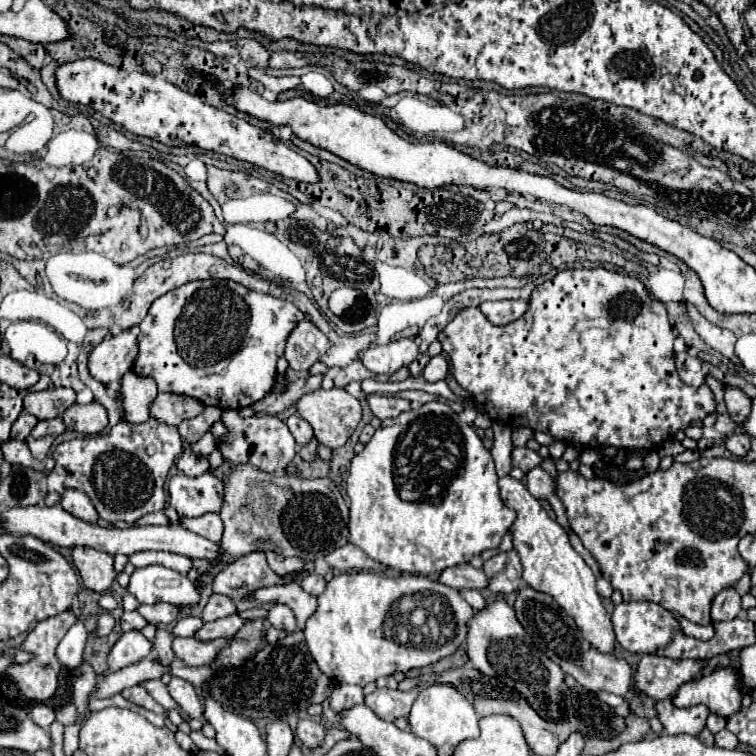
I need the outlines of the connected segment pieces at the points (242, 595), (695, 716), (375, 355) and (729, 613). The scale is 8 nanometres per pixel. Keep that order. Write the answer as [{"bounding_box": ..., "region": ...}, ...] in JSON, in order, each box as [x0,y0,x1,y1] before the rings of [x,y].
[{"bounding_box":[212,552,302,602],"region":[[[252,552],[240,556],[238,560],[230,562],[222,572],[218,572],[212,582],[212,588],[216,594],[224,594],[240,602],[246,600],[252,592],[256,592],[256,588],[294,582],[300,574],[302,570],[280,577],[266,564],[264,552]]]},{"bounding_box":[656,694,710,736],"region":[[[674,694],[656,702],[658,720],[662,722],[664,730],[668,734],[682,734],[684,732],[684,734],[698,736],[706,724],[708,714],[710,714],[708,706],[702,704],[702,706],[690,706],[690,708],[676,708],[672,700],[674,700]]]},{"bounding_box":[360,338,418,374],"region":[[[400,338],[382,346],[372,346],[360,354],[362,364],[374,374],[392,374],[402,366],[408,366],[418,356],[418,344],[414,338]]]},{"bounding_box":[712,588,740,620],"region":[[[726,588],[712,602],[712,620],[732,620],[740,610],[740,594],[734,588]]]}]

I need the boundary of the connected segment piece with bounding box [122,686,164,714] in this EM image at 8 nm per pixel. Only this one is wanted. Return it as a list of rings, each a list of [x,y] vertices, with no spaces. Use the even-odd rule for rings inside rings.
[[[132,686],[132,688],[126,688],[124,692],[122,692],[122,696],[126,698],[126,700],[130,700],[130,702],[134,702],[134,704],[138,704],[138,706],[144,706],[146,710],[152,710],[152,712],[156,712],[156,714],[162,714],[164,712],[164,708],[142,688],[142,686]]]

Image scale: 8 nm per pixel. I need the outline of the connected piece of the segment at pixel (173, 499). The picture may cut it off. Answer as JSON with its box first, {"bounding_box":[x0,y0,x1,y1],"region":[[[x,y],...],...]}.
{"bounding_box":[168,472,222,518],"region":[[[178,472],[168,482],[170,506],[174,506],[178,514],[184,514],[188,518],[218,512],[222,508],[222,490],[222,482],[212,472],[204,472],[196,478]]]}

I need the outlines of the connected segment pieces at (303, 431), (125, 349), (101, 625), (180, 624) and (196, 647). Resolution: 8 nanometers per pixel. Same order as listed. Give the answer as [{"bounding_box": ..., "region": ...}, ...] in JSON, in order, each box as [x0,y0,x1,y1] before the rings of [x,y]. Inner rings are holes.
[{"bounding_box":[286,416,314,446],"region":[[[290,416],[290,418],[286,420],[286,424],[288,424],[288,430],[292,432],[292,436],[296,438],[296,444],[298,444],[298,446],[304,446],[304,444],[314,436],[312,426],[310,426],[306,420],[302,420],[300,416]]]},{"bounding_box":[88,330,138,382],"region":[[[124,330],[118,336],[106,336],[90,354],[88,370],[102,382],[118,382],[120,376],[132,370],[138,356],[138,336],[132,330]]]},{"bounding_box":[94,612,114,638],"region":[[[102,612],[100,618],[98,618],[98,622],[96,622],[94,634],[102,638],[102,636],[108,636],[112,632],[112,628],[114,628],[114,618],[108,612]]]},{"bounding_box":[172,616,202,636],"region":[[[192,616],[180,618],[180,620],[176,622],[172,634],[174,634],[174,636],[192,636],[200,626],[202,626],[202,620],[200,620],[200,618],[192,618]]]},{"bounding_box":[172,638,226,666],"region":[[[174,638],[172,652],[186,666],[210,666],[218,654],[218,650],[226,646],[226,640],[208,640],[198,642],[196,638]]]}]

